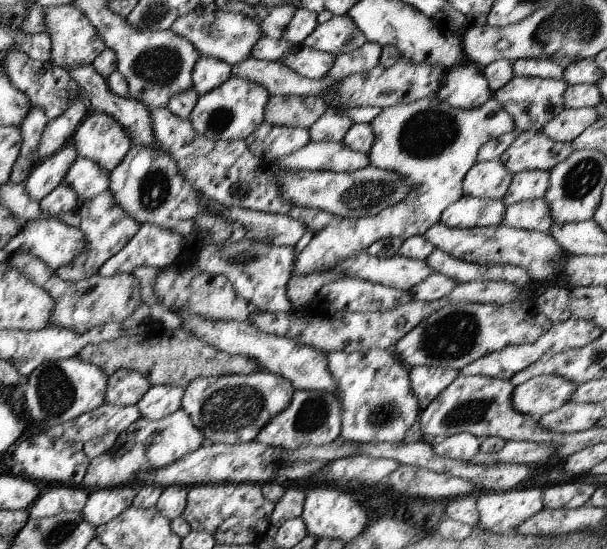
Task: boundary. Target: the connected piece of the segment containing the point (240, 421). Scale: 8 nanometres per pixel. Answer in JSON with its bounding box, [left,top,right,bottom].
[180,371,293,444]

